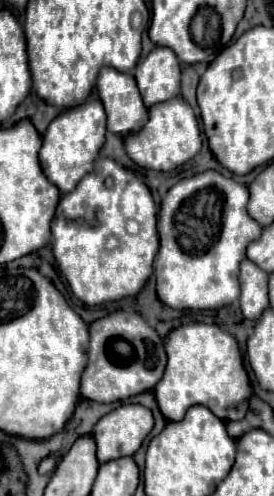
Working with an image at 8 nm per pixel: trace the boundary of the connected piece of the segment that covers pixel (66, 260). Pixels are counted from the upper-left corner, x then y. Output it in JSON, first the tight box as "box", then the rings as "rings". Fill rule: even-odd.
{"box":[52,158,158,306],"rings":[[[98,158],[94,170],[80,180],[74,192],[64,194],[56,208],[52,252],[70,290],[84,304],[96,306],[136,296],[152,276],[152,262],[158,252],[156,204],[148,186],[114,160]],[[130,218],[140,224],[136,236],[124,232],[124,224]],[[110,236],[120,238],[120,246],[114,250],[106,250]]]}

